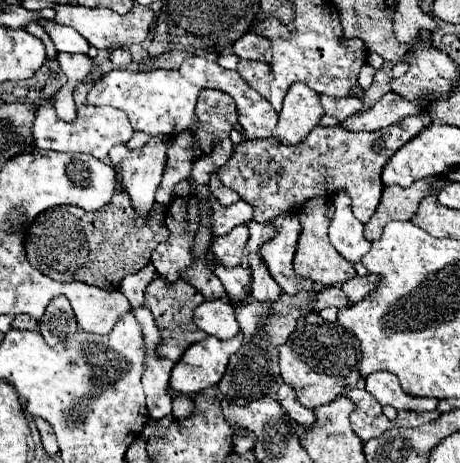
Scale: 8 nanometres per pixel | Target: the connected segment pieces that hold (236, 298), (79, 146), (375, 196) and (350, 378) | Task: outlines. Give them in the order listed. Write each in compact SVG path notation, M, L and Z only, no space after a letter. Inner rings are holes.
M207 251L207 261L213 267L215 275L221 279L221 283L225 285L229 301L233 301L235 305L241 305L243 299L251 293L251 269L243 269L243 267L225 269L219 263L215 263L211 251Z
M43 101L35 123L33 123L33 145L31 153L39 149L51 149L51 151L63 151L63 153L89 153L101 161L107 159L107 153L113 145L127 143L133 135L133 127L127 119L127 115L115 107L89 107L81 105L77 109L77 119L73 123L65 123L55 115L55 109L49 101Z
M417 115L373 133L353 133L339 125L317 125L305 137L305 141L297 145L281 145L273 137L251 139L233 145L231 159L217 169L217 175L225 187L237 191L241 199L251 203L253 219L259 223L267 223L285 211L297 213L299 207L305 207L309 199L329 197L339 191L345 191L351 197L353 215L361 223L367 223L381 199L381 171L385 163L399 151L401 145L413 139L421 127L425 127L425 119Z
M309 313L297 323L293 335L279 347L281 377L297 391L297 401L309 409L331 403L341 397L345 389L353 387L359 375L361 347L353 331L341 327L337 321L325 321L319 313Z

